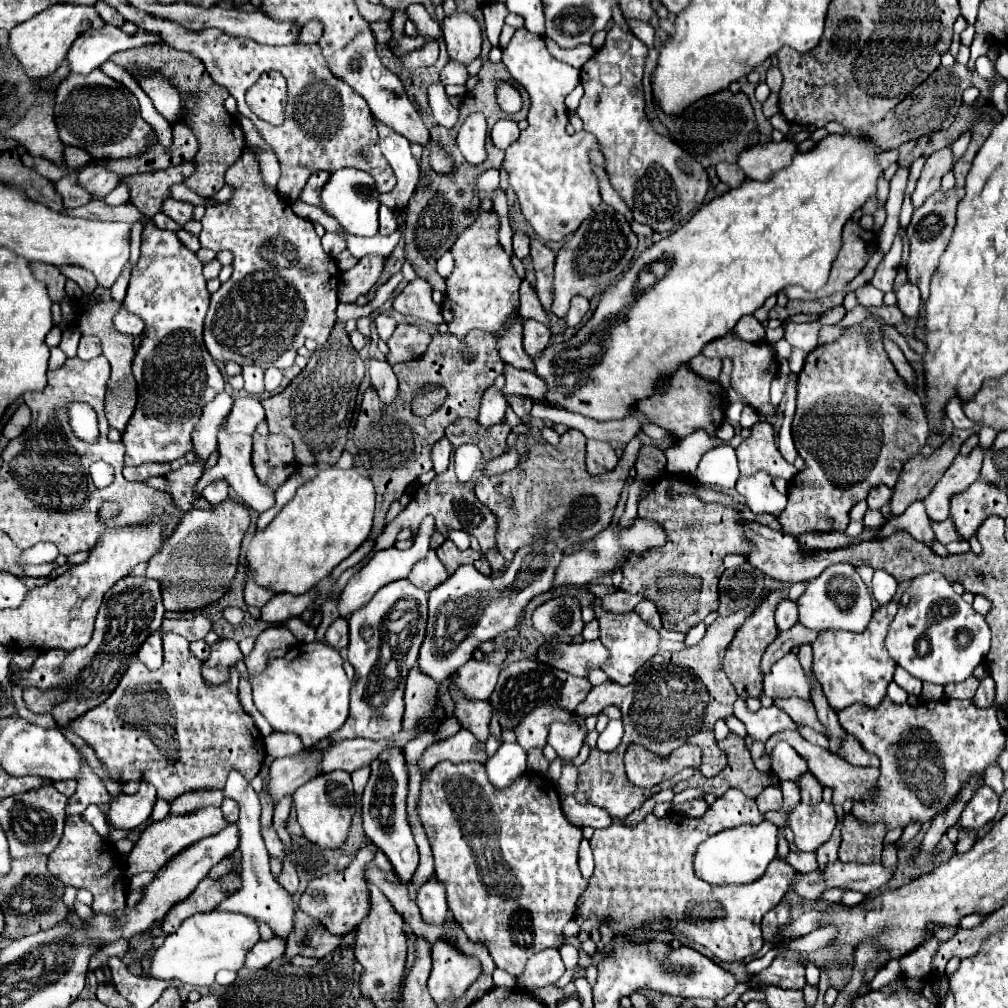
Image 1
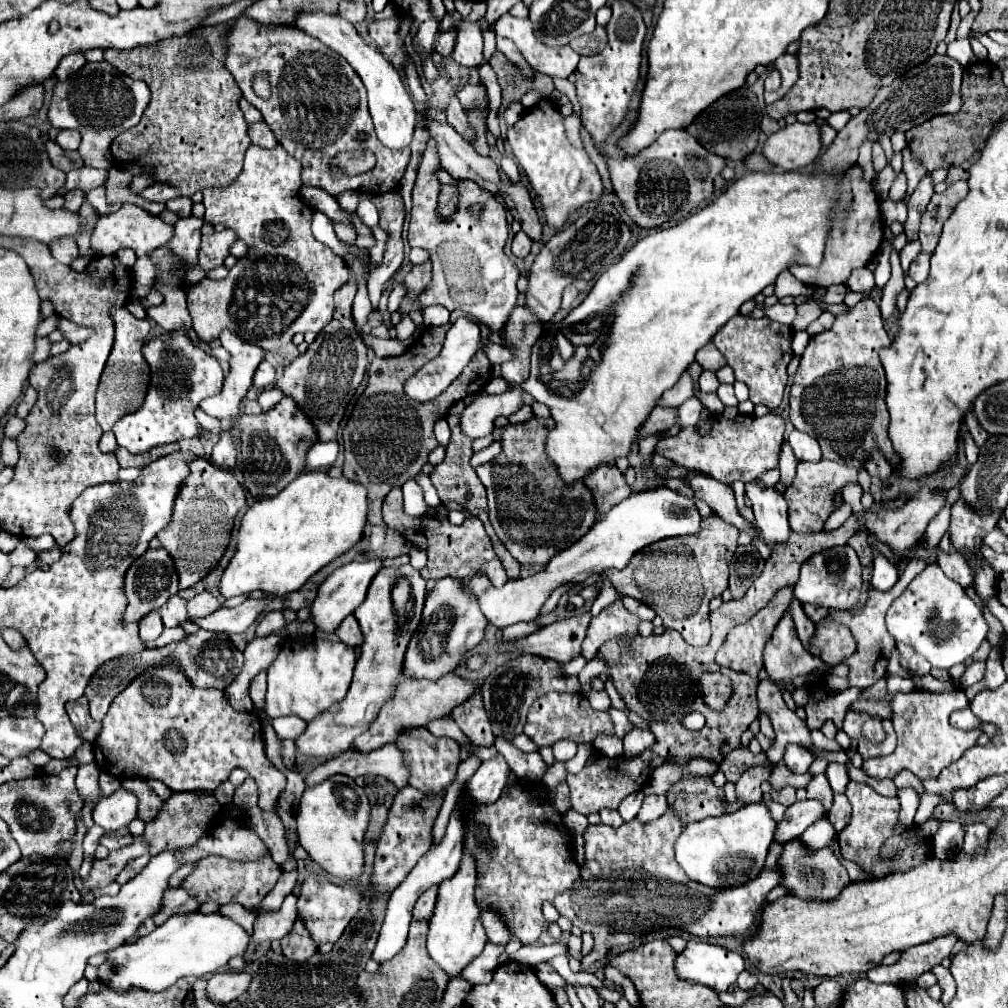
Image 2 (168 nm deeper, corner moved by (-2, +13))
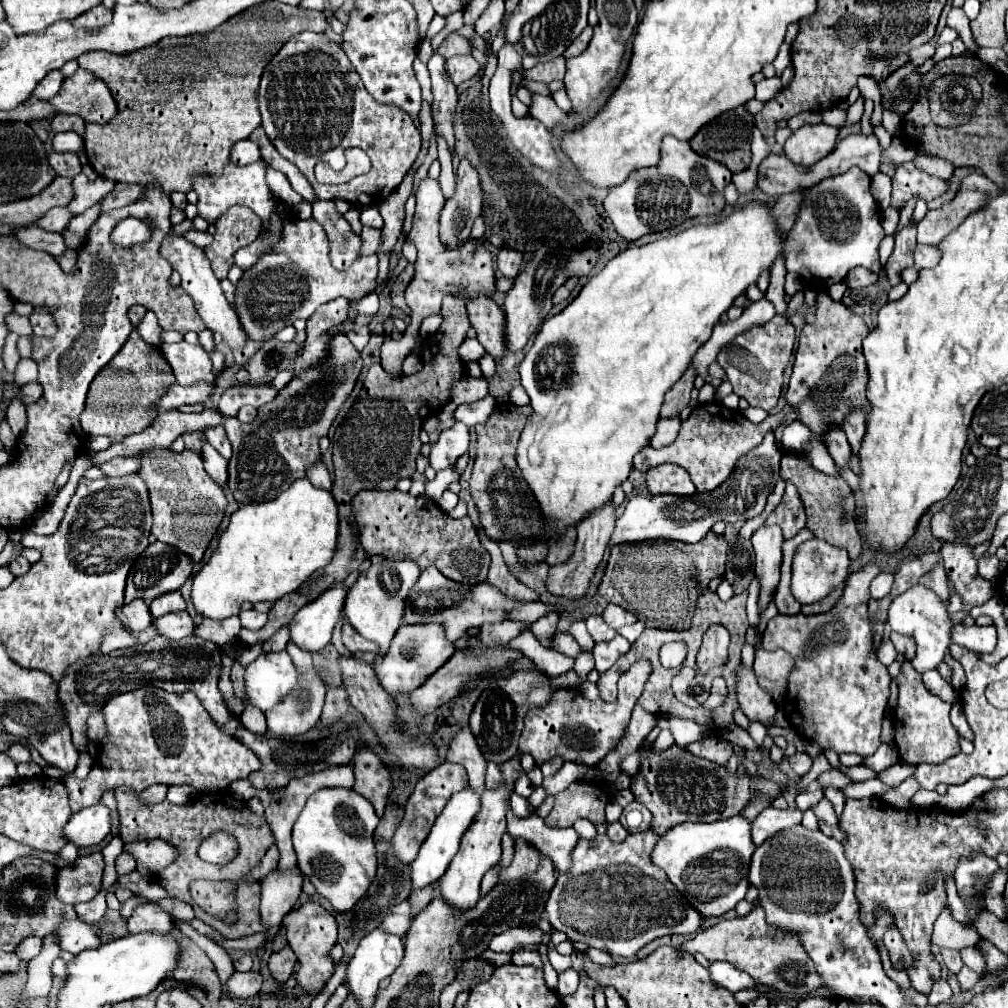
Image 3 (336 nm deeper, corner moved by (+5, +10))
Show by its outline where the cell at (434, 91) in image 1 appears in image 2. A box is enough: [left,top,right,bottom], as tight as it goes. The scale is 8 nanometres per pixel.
[446,97,474,143]

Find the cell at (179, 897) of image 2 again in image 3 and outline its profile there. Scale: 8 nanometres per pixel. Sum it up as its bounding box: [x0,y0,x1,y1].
[127,902,175,934]

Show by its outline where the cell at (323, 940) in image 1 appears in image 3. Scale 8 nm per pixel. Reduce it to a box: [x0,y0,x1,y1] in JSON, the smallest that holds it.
[269,944,297,982]

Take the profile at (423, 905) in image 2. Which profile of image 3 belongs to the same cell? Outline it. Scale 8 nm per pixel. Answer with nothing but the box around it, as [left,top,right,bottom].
[381,900,413,936]

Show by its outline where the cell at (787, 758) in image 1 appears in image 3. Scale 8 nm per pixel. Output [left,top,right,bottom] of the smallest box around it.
[789,752,811,776]

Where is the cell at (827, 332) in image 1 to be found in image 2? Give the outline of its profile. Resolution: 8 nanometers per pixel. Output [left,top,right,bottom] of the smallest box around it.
[794,299,822,331]

